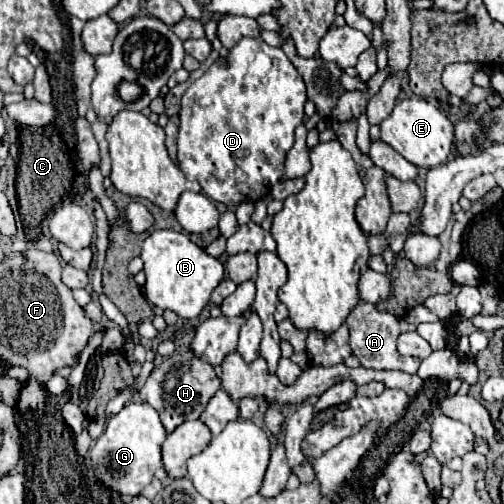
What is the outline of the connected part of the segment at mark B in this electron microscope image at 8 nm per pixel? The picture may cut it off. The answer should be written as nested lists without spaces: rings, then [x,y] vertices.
[[[153,230],[141,248],[141,258],[145,262],[147,284],[143,288],[145,298],[163,310],[173,310],[183,320],[193,320],[201,314],[213,288],[223,280],[225,268],[223,264],[209,256],[203,248],[191,242],[183,232],[175,230]]]

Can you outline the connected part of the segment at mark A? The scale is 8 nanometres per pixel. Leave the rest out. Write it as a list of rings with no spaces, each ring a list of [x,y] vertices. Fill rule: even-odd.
[[[361,302],[357,304],[357,308],[349,314],[347,318],[347,324],[349,324],[349,332],[351,332],[351,348],[353,348],[353,354],[361,360],[361,364],[365,368],[375,368],[375,370],[403,370],[409,374],[417,373],[421,360],[415,357],[404,357],[397,352],[397,346],[395,346],[395,340],[401,332],[405,330],[415,329],[415,325],[409,324],[403,320],[403,318],[397,318],[389,312],[379,312],[373,304],[367,304],[367,302]]]

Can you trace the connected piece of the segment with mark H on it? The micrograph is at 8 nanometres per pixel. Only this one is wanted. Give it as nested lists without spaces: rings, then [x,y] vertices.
[[[181,346],[173,356],[163,358],[159,368],[151,372],[145,386],[139,390],[139,398],[143,402],[149,402],[159,412],[161,422],[169,434],[187,418],[197,420],[205,410],[207,402],[215,396],[219,388],[221,388],[221,382],[213,366],[209,362],[203,362],[203,358],[195,358],[195,354],[191,354],[191,348]]]

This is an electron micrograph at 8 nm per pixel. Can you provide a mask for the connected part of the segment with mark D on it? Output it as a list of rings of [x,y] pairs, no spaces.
[[[243,38],[235,44],[227,58],[215,60],[207,72],[197,78],[181,98],[179,110],[179,168],[189,180],[197,180],[215,202],[239,204],[255,202],[269,194],[271,186],[281,180],[283,164],[293,146],[293,132],[303,122],[305,82],[281,48],[273,48],[261,38]]]

